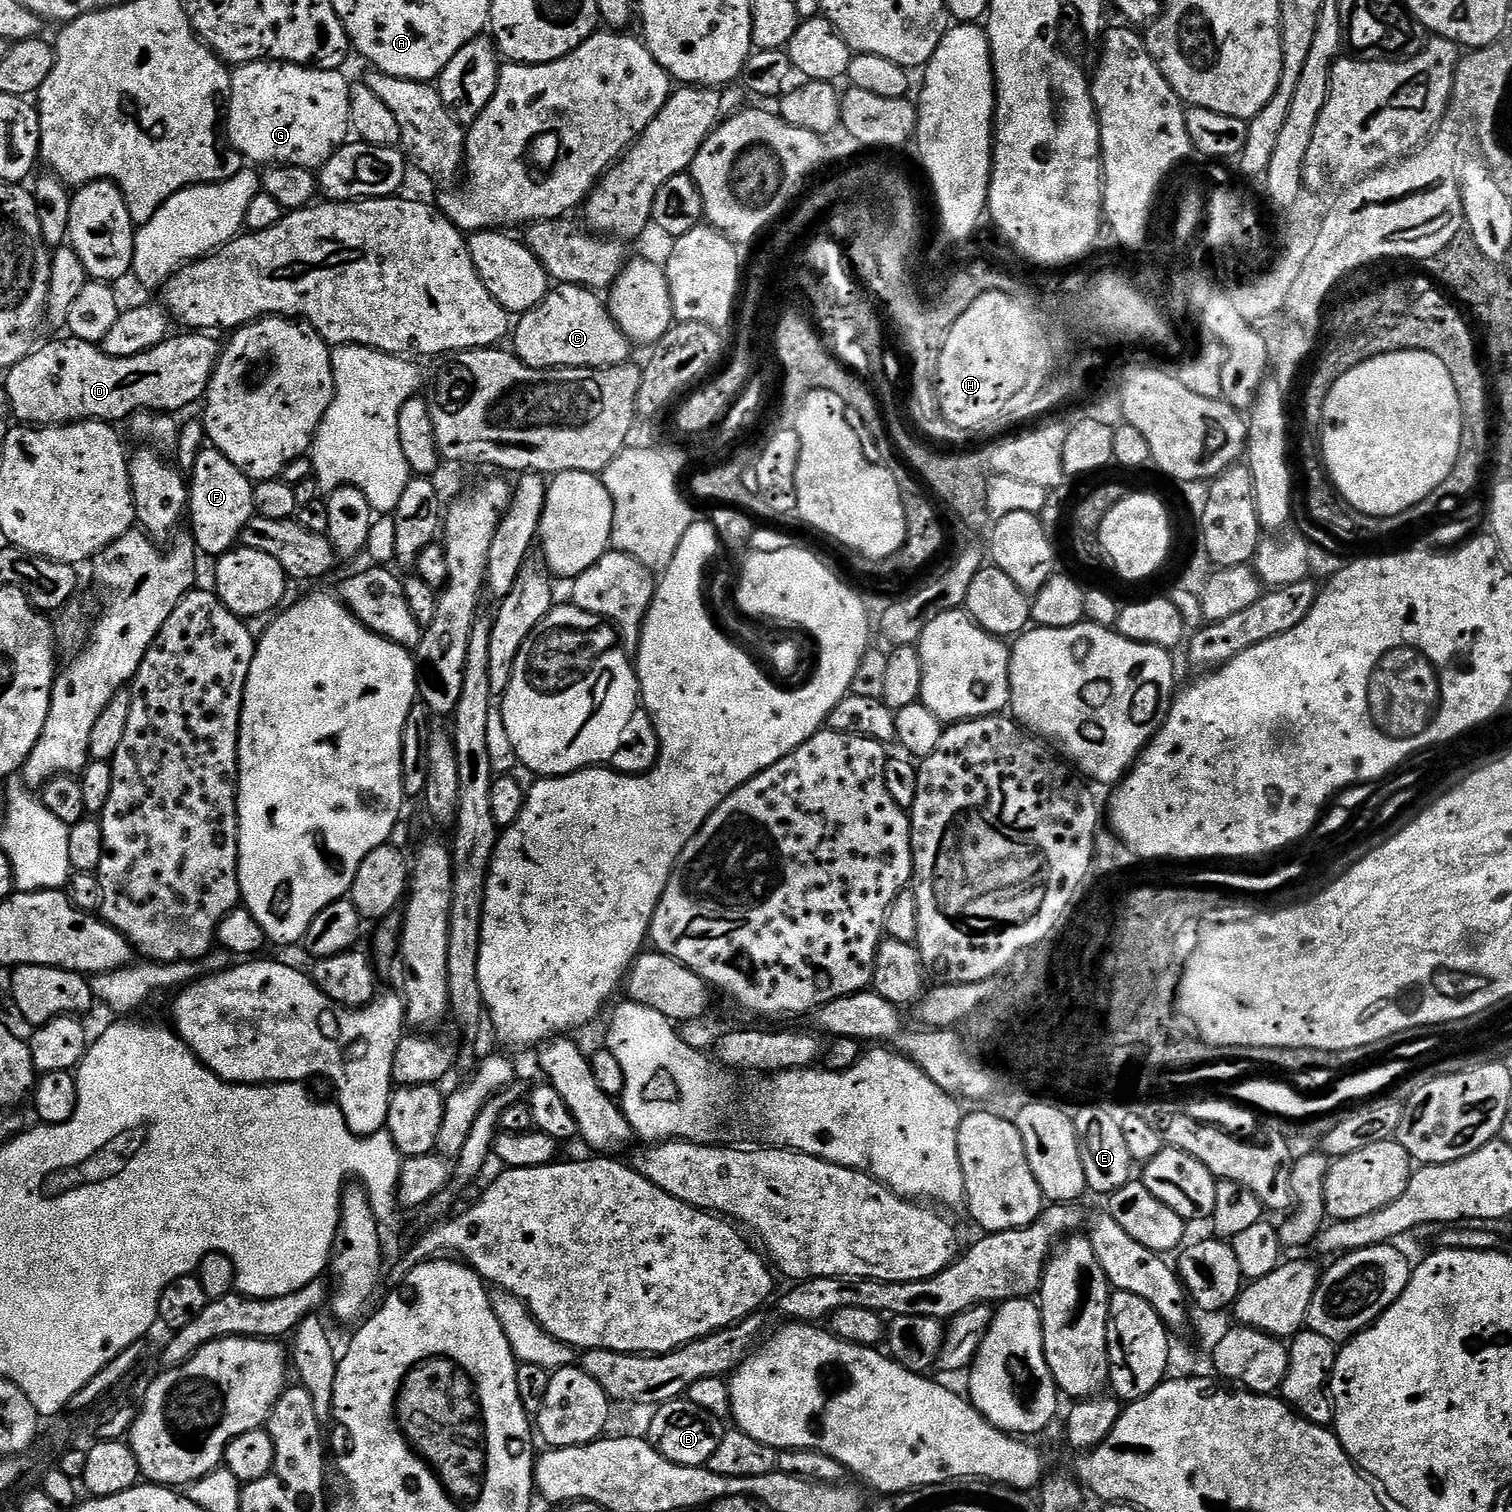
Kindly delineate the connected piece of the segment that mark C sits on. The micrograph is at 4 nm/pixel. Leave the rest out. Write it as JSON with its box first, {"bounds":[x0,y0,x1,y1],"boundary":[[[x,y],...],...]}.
{"bounds":[514,284,630,368],"boundary":[[[556,284],[543,302],[515,321],[514,354],[531,368],[612,368],[629,359],[630,341],[593,289]]]}

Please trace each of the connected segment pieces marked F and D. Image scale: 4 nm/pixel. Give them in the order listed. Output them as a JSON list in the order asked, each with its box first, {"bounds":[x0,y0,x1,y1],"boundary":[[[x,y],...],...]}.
[{"bounds":[187,446,256,558],"boundary":[[[205,446],[200,451],[190,469],[187,515],[190,520],[192,516],[191,539],[203,555],[205,552],[211,558],[219,558],[237,547],[246,522],[252,520],[256,511],[253,487],[253,481],[242,474],[242,470],[238,470],[238,466],[234,466],[226,454],[211,446]]]},{"bounds":[2,330,222,426],"boundary":[[[192,330],[188,336],[169,335],[168,339],[162,341],[158,346],[154,346],[150,350],[146,350],[142,354],[134,354],[130,358],[114,358],[107,356],[101,348],[90,342],[82,342],[78,338],[68,336],[64,340],[52,340],[49,344],[41,343],[33,352],[26,358],[22,358],[22,362],[18,362],[14,367],[7,369],[8,376],[2,384],[2,390],[8,395],[8,407],[11,415],[16,416],[21,425],[28,426],[55,426],[58,424],[74,424],[78,420],[103,420],[105,422],[117,422],[116,420],[127,421],[129,418],[137,414],[180,414],[183,408],[188,408],[191,404],[199,405],[204,399],[204,393],[208,390],[208,383],[213,373],[216,372],[216,363],[220,361],[222,351],[221,341],[216,341],[212,334],[205,334],[200,330]]]}]

